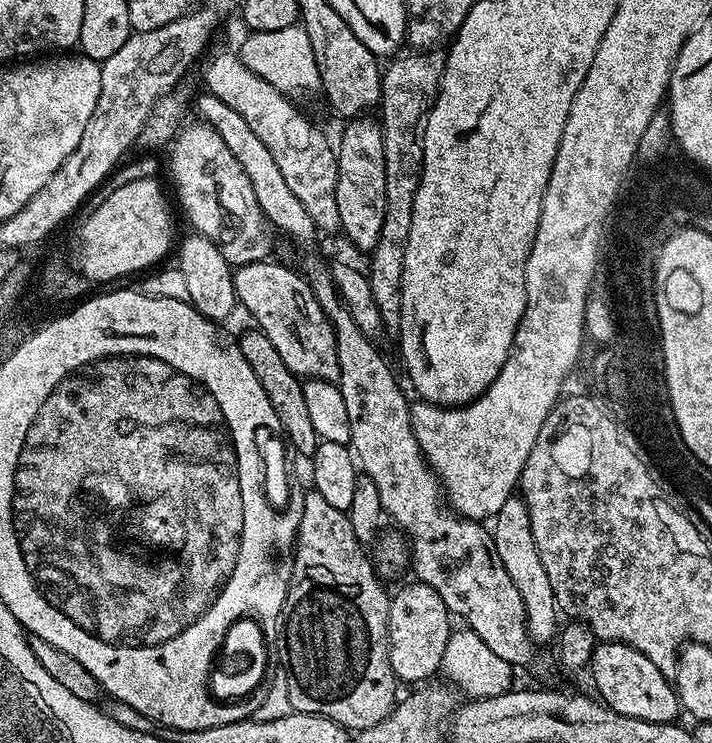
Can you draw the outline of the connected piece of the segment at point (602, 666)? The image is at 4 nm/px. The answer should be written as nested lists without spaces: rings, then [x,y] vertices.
[[[603,641],[597,643],[592,660],[588,667],[589,674],[592,674],[592,680],[598,690],[599,699],[608,707],[615,710],[616,713],[626,714],[630,718],[642,718],[642,722],[658,722],[659,724],[670,724],[677,719],[676,715],[681,715],[680,698],[676,694],[673,681],[646,658],[634,646],[624,643],[610,643]]]

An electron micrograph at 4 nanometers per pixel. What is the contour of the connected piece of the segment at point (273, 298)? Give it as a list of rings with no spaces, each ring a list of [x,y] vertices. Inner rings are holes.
[[[269,258],[239,265],[233,271],[233,284],[239,307],[253,316],[255,327],[270,338],[282,362],[301,378],[338,381],[338,350],[334,346],[334,330],[318,306],[318,298],[310,290],[307,279],[299,271],[275,264]]]

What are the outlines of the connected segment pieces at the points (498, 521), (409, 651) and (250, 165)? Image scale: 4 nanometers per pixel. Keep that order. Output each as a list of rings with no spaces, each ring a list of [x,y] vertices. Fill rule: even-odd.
[[[513,494],[506,500],[505,505],[492,518],[490,531],[494,538],[498,558],[501,559],[502,566],[506,567],[507,574],[513,579],[523,598],[523,605],[526,606],[529,635],[537,643],[542,644],[546,641],[549,643],[557,635],[560,612],[556,607],[553,587],[550,586],[545,566],[542,565],[542,560],[538,556],[533,530],[530,527],[529,510],[523,497]]]
[[[411,583],[394,592],[388,601],[388,657],[397,681],[428,682],[435,672],[437,675],[441,671],[442,654],[446,654],[446,642],[452,636],[454,625],[446,602],[430,586]]]
[[[211,94],[203,95],[195,97],[194,112],[196,108],[197,114],[200,115],[197,117],[214,130],[218,130],[218,135],[221,136],[222,142],[226,142],[230,154],[234,154],[234,158],[238,158],[242,170],[246,170],[246,178],[250,178],[250,186],[254,186],[254,198],[258,198],[258,206],[262,210],[265,220],[273,229],[278,228],[285,232],[294,243],[301,244],[306,251],[314,251],[316,236],[318,237],[314,218],[310,218],[310,214],[306,214],[306,206],[302,206],[302,202],[298,202],[297,196],[290,191],[286,178],[282,178],[282,170],[278,170],[278,162],[274,162],[274,154],[270,154],[270,150],[266,150],[262,138],[258,138],[258,134],[254,134],[254,130],[250,130],[246,118],[242,118],[242,114],[238,114],[238,110],[226,106],[226,102],[222,102],[222,98]]]

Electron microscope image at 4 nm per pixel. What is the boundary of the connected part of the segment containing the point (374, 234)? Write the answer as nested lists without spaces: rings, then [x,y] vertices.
[[[352,118],[347,121],[348,124],[344,128],[344,133],[340,136],[340,144],[338,143],[338,151],[336,153],[336,165],[338,166],[338,186],[336,187],[336,209],[338,210],[338,218],[340,219],[339,231],[348,235],[348,240],[364,254],[371,254],[374,246],[378,242],[378,234],[382,234],[382,218],[386,218],[386,156],[382,150],[382,130],[379,123],[375,119],[369,118]]]

